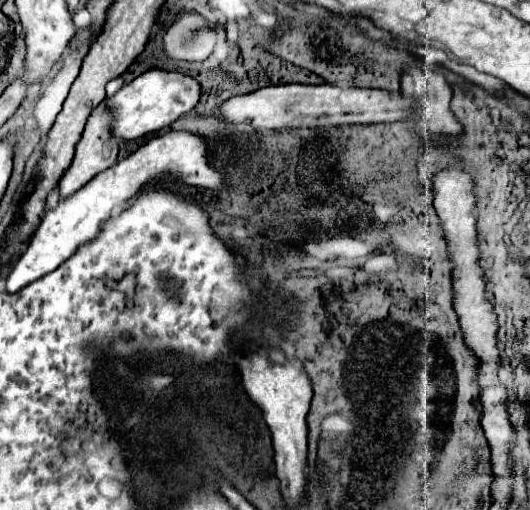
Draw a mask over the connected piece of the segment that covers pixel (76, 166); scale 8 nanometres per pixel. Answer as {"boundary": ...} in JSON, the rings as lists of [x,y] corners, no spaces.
{"boundary":[[[101,102],[89,116],[85,130],[81,134],[81,140],[75,146],[75,158],[71,162],[71,166],[67,168],[67,172],[63,174],[61,182],[59,182],[59,190],[61,196],[69,196],[73,192],[77,192],[79,188],[83,188],[95,174],[111,168],[117,162],[117,154],[119,154],[119,146],[117,146],[117,138],[109,136],[109,112],[105,112],[105,102]]]}

